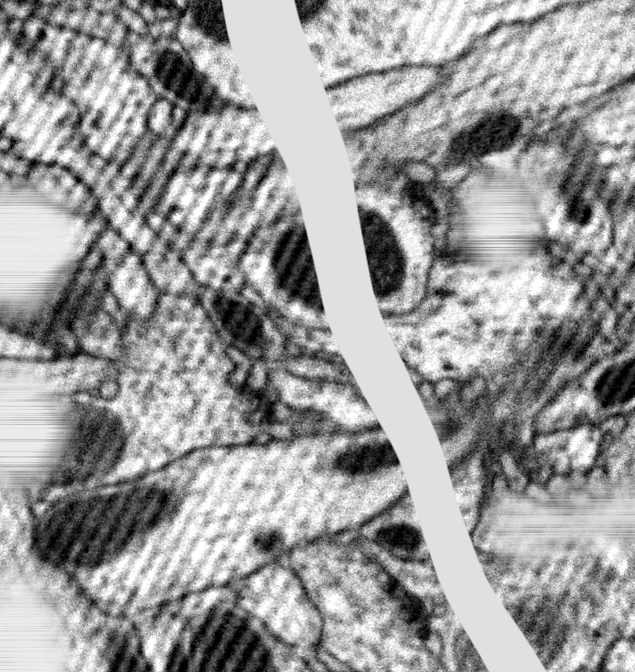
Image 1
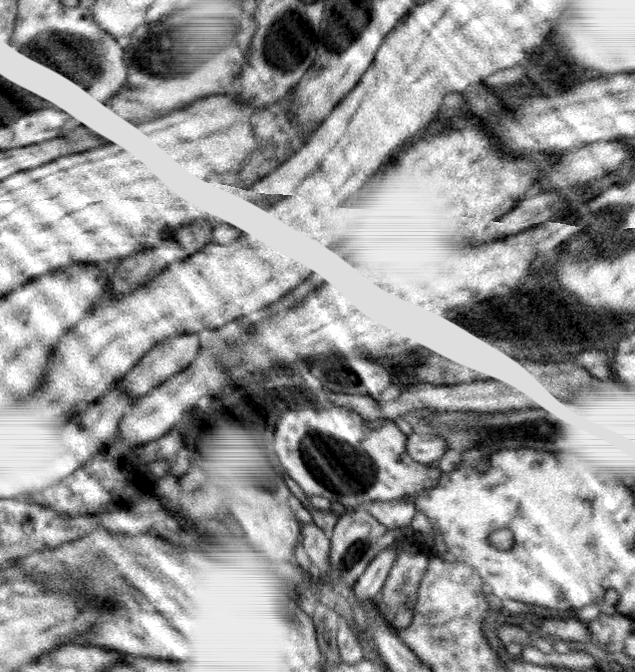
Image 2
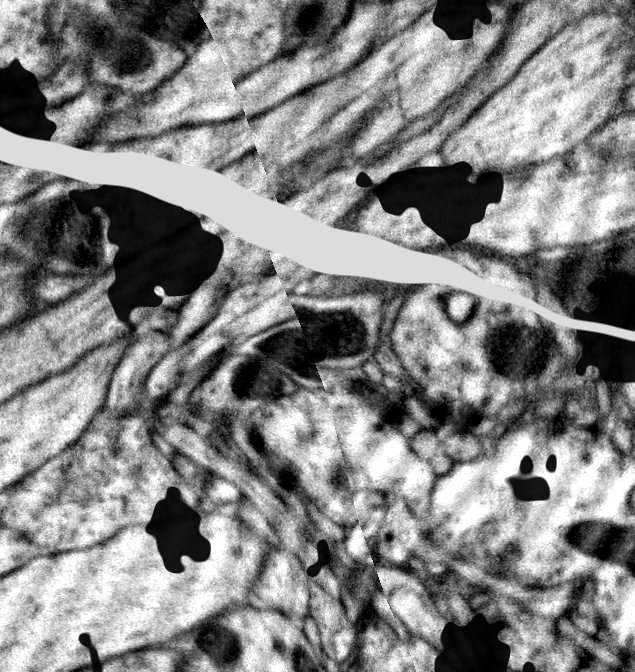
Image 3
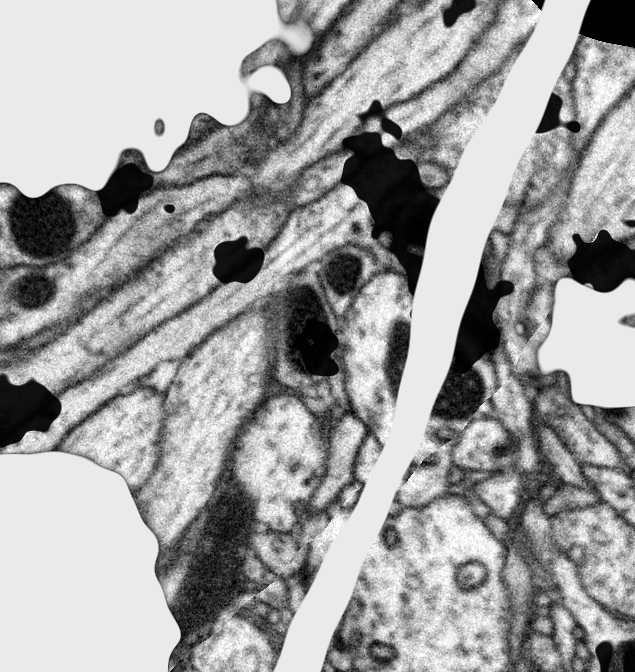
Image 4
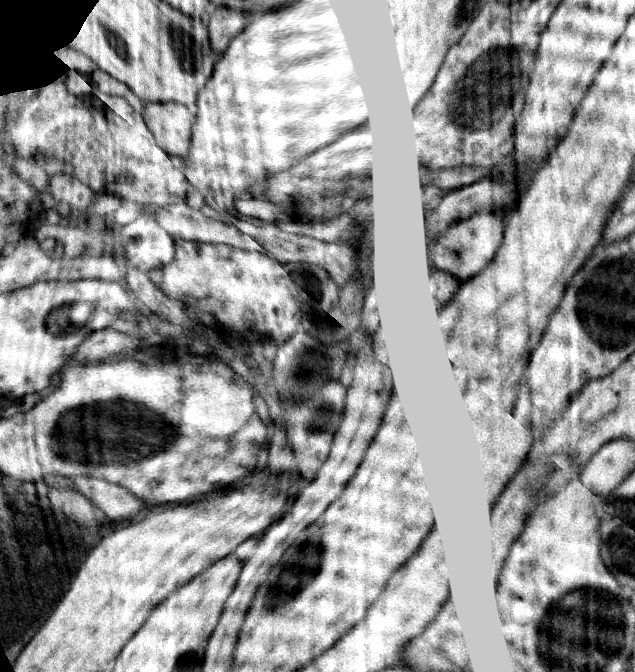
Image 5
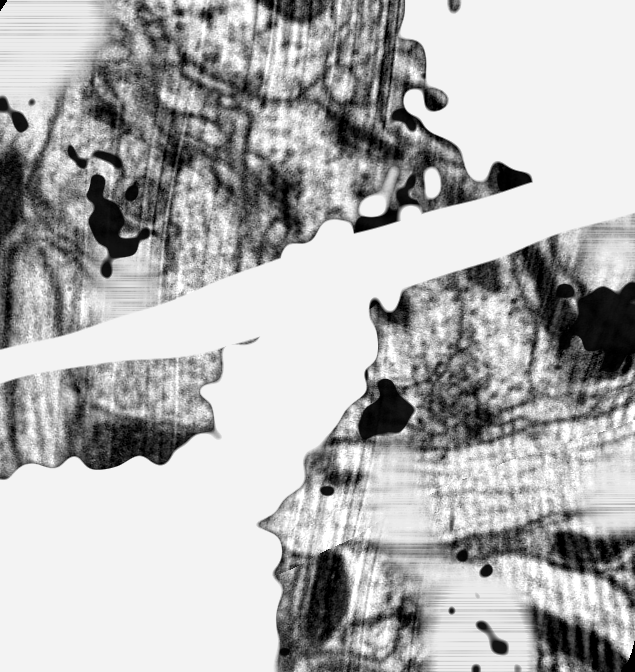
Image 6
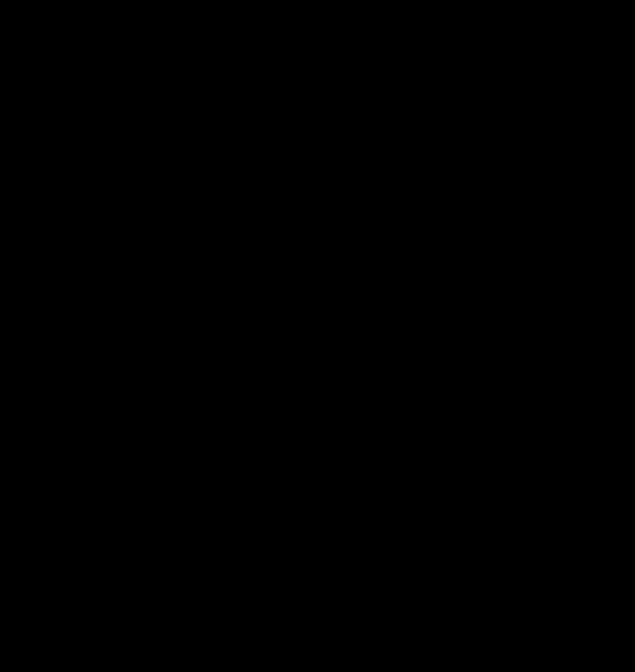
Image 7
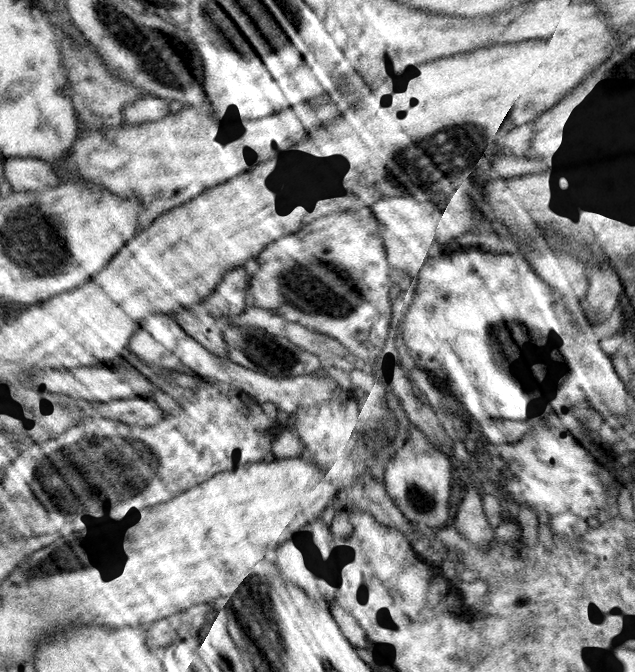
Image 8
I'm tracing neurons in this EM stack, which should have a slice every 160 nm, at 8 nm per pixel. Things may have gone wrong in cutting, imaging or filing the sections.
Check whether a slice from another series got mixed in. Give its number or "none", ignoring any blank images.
none

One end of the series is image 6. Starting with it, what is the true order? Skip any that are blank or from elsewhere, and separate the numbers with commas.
6, 1, 8, 5, 3, 4, 2

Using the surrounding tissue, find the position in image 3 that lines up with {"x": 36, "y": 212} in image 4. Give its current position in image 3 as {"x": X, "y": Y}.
{"x": 301, "y": 12}

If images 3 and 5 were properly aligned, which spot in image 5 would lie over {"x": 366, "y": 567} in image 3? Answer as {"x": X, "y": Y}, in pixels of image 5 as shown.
{"x": 146, "y": 211}

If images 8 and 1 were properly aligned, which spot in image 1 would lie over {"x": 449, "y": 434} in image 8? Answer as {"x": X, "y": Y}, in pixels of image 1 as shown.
{"x": 468, "y": 440}

